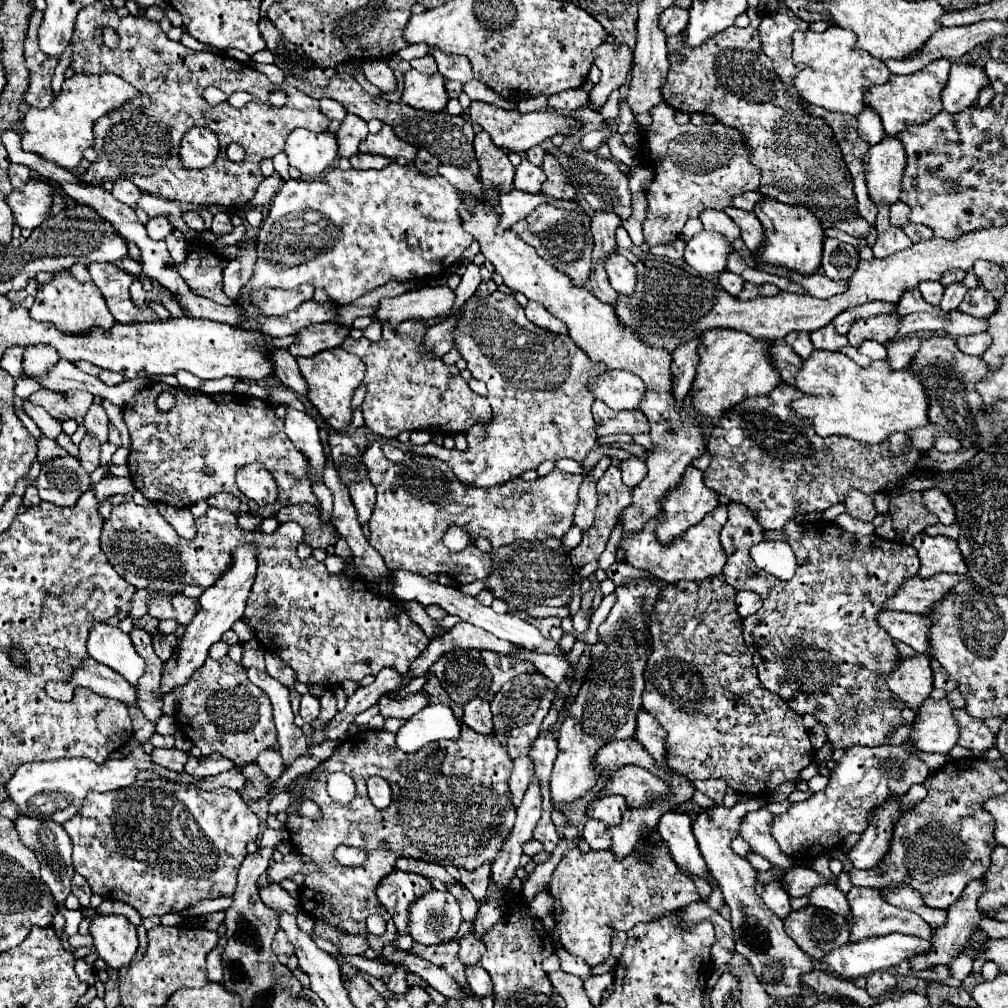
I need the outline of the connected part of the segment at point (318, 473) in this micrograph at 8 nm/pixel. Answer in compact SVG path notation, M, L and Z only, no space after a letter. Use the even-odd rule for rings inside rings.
M286 407L286 419L284 419L284 431L288 435L288 439L308 457L310 463L310 481L312 481L312 489L316 493L316 497L320 499L320 515L326 523L332 523L330 515L332 515L332 495L326 489L326 485L322 483L322 469L324 469L324 451L322 451L322 443L318 437L318 425L316 421L306 415L300 413L292 407Z

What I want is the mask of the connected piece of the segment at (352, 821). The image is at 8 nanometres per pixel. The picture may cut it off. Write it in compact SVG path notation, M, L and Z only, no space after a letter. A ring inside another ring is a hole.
M466 727L462 733L462 739L458 739L458 743L436 741L434 753L432 753L432 749L426 749L426 747L418 749L416 753L404 753L396 747L394 737L388 739L386 735L380 735L374 741L374 749L368 753L368 731L370 729L358 731L358 733L350 735L346 741L342 741L336 747L334 755L320 763L320 771L316 767L310 773L304 773L298 777L298 779L304 779L306 785L302 785L302 793L296 795L296 801L292 805L288 805L288 809L286 809L286 813L288 813L286 827L290 831L290 843L292 843L294 851L298 851L298 855L304 861L304 887L300 889L300 907L318 921L326 921L336 929L354 931L354 933L366 933L366 917L368 915L372 915L372 913L382 915L386 919L386 933L384 935L368 933L368 939L370 939L368 943L374 949L376 959L382 959L382 949L398 937L398 931L392 923L392 917L388 915L384 905L378 901L376 887L394 869L396 859L406 855L406 857L414 857L414 859L426 859L430 863L454 865L454 867L464 867L464 869L472 871L478 865L482 865L486 861L492 863L496 859L496 855L500 853L502 841L506 839L506 835L510 833L510 829L514 825L516 811L514 811L514 807L510 807L510 789L506 787L506 779L510 777L510 771L512 771L512 759L508 757L506 749L500 745L500 741L494 735L492 737L480 735L480 733L472 731L470 727ZM334 771L342 771L354 779L356 797L348 805L336 803L326 791L326 777ZM370 775L378 775L378 777L386 779L392 789L390 807L386 807L386 809L372 807L374 813L366 813L366 803L370 803L368 793L366 793L366 781ZM306 799L314 801L320 807L322 821L316 823L312 819L306 819L300 815L298 805ZM338 845L364 849L368 853L366 863L362 867L340 865L334 859L334 851Z

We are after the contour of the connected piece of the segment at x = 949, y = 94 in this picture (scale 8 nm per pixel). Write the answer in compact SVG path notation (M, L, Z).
M954 63L950 79L942 91L944 111L958 113L970 107L986 85L990 85L990 79L982 67L970 63Z

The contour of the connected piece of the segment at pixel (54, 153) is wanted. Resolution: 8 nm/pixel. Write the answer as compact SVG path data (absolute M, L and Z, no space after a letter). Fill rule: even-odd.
M114 73L104 75L72 75L62 83L60 95L48 109L28 109L22 117L22 149L40 155L46 161L52 161L64 169L74 169L84 149L92 147L94 133L92 127L96 119L110 113L114 107L120 107L126 99L138 95L130 83L120 79Z

